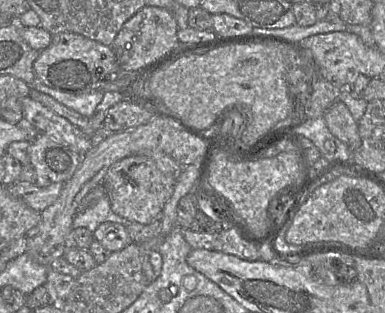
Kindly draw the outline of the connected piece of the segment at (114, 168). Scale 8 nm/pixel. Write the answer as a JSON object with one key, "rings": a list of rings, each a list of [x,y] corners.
{"rings":[[[132,155],[114,163],[108,169],[102,184],[112,211],[128,222],[149,224],[159,219],[166,202],[174,192],[176,180],[161,172],[147,156]]]}

